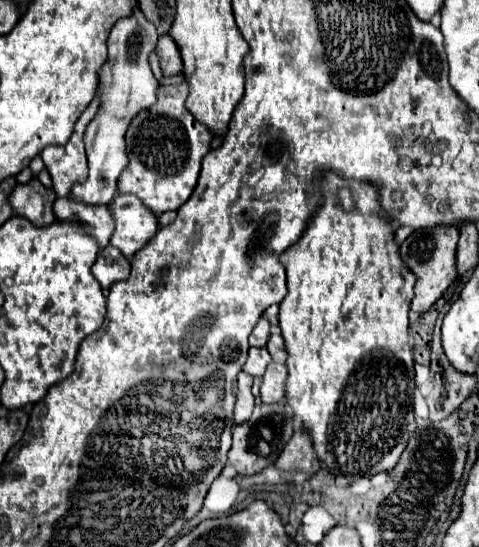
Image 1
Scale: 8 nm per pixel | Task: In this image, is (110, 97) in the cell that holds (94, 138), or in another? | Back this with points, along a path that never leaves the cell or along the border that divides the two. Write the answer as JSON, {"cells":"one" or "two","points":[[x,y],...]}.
{"cells":"one","points":[[99,137]]}

